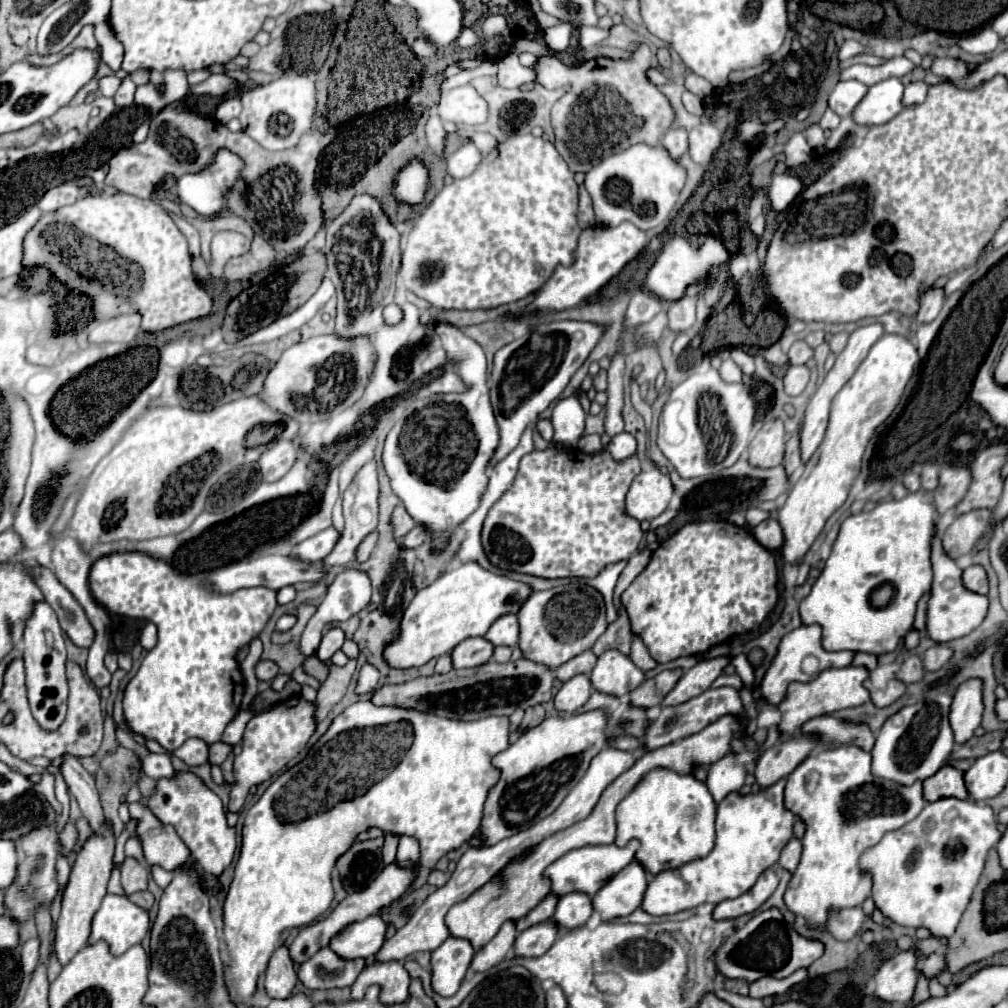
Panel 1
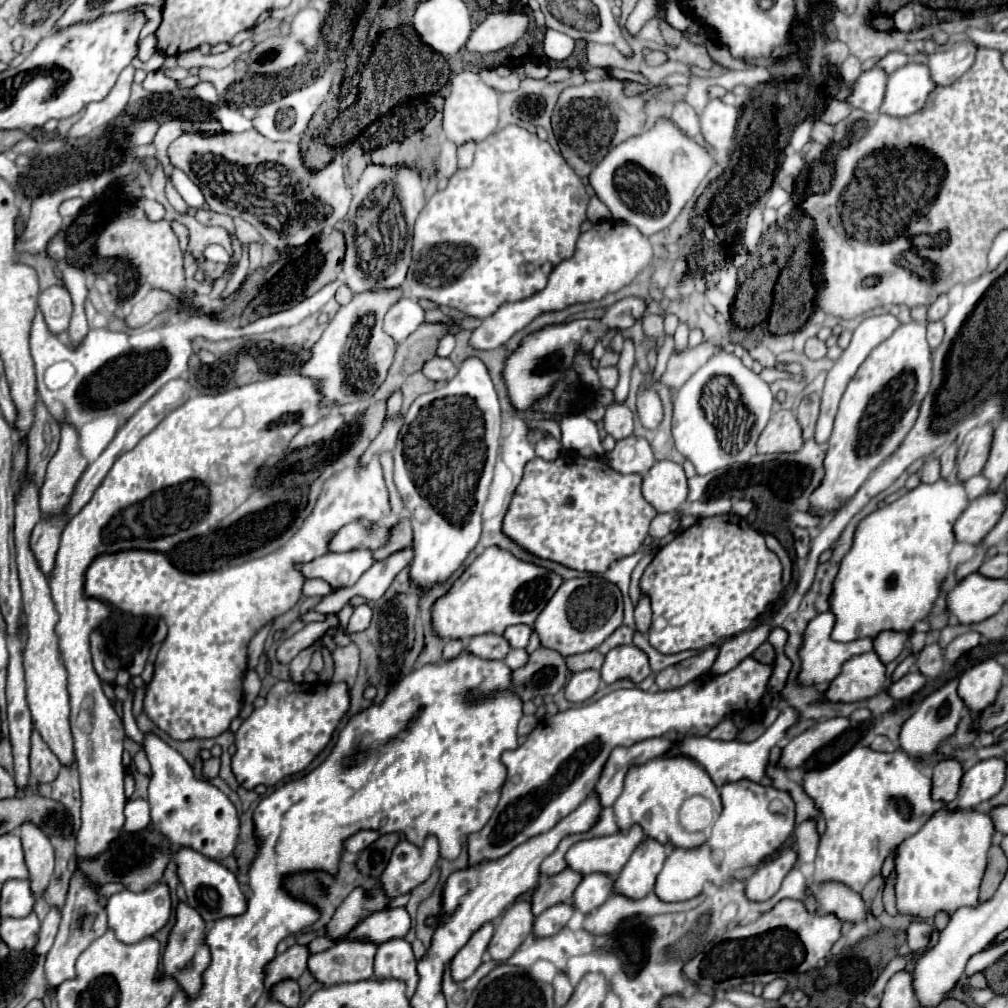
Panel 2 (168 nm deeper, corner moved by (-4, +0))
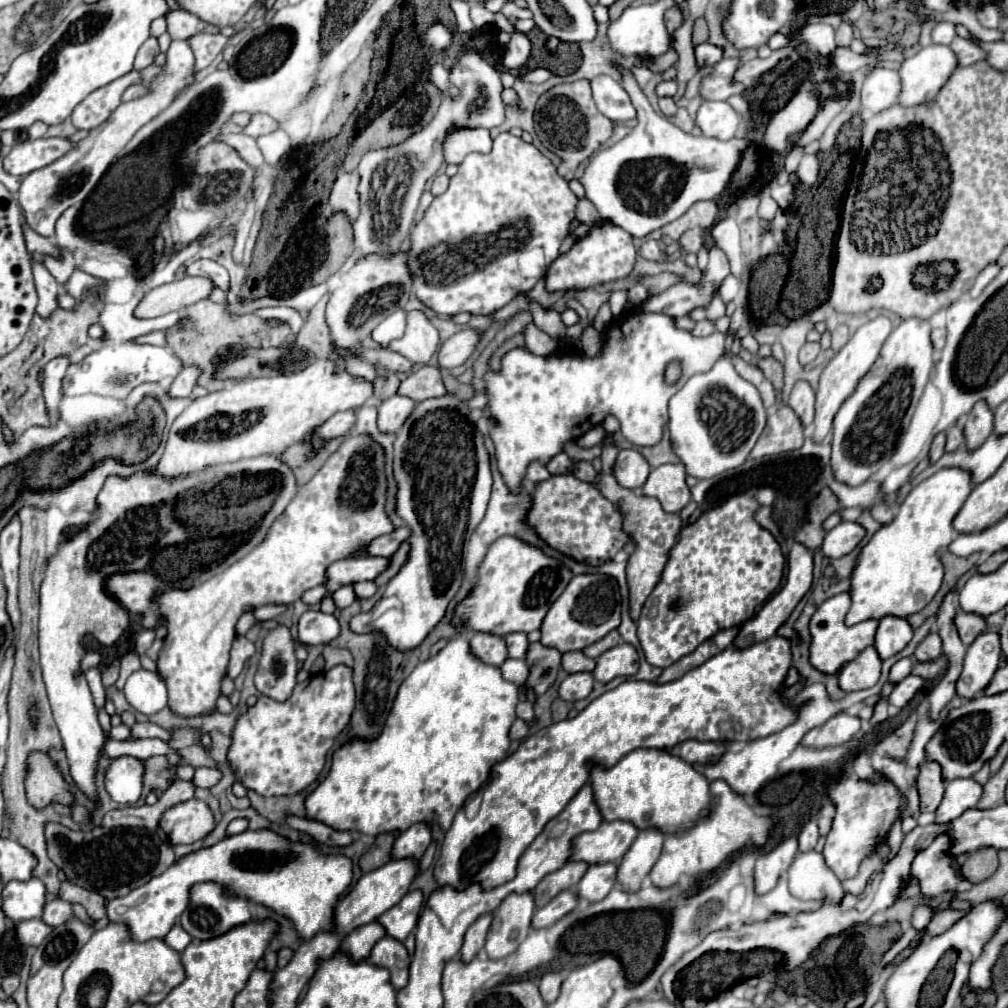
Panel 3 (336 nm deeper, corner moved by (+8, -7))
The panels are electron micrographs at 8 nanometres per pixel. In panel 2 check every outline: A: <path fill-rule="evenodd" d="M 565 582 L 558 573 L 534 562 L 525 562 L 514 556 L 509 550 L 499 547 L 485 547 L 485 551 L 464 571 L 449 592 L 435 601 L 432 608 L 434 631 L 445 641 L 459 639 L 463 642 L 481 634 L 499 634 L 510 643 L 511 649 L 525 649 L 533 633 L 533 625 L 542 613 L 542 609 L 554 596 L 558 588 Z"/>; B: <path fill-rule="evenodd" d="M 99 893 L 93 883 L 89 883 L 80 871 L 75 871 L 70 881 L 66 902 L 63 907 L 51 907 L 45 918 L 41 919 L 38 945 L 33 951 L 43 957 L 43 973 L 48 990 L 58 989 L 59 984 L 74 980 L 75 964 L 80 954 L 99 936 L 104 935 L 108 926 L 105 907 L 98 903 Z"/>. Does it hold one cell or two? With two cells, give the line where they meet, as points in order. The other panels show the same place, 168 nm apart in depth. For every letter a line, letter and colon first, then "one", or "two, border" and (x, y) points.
A: two, border (532, 627), (525, 623), (516, 623), (511, 625), (504, 634)
B: two, border (61, 907), (61, 917), (53, 943), (43, 956)

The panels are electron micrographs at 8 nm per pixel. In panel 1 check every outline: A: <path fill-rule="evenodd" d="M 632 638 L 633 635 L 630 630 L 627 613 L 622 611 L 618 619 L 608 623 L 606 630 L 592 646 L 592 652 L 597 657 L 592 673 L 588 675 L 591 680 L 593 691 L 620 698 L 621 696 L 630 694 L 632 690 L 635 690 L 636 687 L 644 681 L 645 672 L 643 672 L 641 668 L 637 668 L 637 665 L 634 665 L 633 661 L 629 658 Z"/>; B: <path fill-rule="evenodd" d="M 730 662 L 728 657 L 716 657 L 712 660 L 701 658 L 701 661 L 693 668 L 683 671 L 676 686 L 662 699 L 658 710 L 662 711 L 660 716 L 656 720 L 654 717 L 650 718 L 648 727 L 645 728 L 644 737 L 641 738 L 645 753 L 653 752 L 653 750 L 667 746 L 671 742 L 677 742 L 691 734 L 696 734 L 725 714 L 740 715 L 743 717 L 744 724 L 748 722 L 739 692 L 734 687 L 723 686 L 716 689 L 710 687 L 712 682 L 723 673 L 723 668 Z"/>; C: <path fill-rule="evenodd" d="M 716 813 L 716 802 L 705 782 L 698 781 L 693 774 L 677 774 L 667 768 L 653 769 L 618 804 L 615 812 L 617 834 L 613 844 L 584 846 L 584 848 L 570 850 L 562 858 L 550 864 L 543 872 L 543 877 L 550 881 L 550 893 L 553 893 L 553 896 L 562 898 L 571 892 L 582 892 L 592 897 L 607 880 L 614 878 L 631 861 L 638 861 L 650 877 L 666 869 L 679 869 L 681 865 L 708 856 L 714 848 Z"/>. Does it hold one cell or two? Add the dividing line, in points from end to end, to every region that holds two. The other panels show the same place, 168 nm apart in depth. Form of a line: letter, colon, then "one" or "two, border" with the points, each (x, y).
A: two, border (628, 656), (616, 648), (611, 648), (606, 649), (597, 657)
B: two, border (710, 688), (681, 703), (660, 707)
C: two, border (613, 843), (622, 846), (633, 838), (638, 843), (638, 849), (634, 855), (635, 860)

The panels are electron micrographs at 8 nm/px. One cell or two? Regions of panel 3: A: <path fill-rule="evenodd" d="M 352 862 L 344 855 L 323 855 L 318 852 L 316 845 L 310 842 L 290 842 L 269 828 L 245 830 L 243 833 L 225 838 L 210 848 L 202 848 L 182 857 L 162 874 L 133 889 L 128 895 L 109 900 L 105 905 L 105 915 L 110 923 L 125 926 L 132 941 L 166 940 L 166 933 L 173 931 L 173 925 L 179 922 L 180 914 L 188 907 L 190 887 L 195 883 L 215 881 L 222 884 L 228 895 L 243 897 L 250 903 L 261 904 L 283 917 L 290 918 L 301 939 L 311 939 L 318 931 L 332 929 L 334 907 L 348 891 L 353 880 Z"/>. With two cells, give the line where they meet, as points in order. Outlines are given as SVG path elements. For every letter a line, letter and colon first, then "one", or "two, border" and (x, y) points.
A: one

